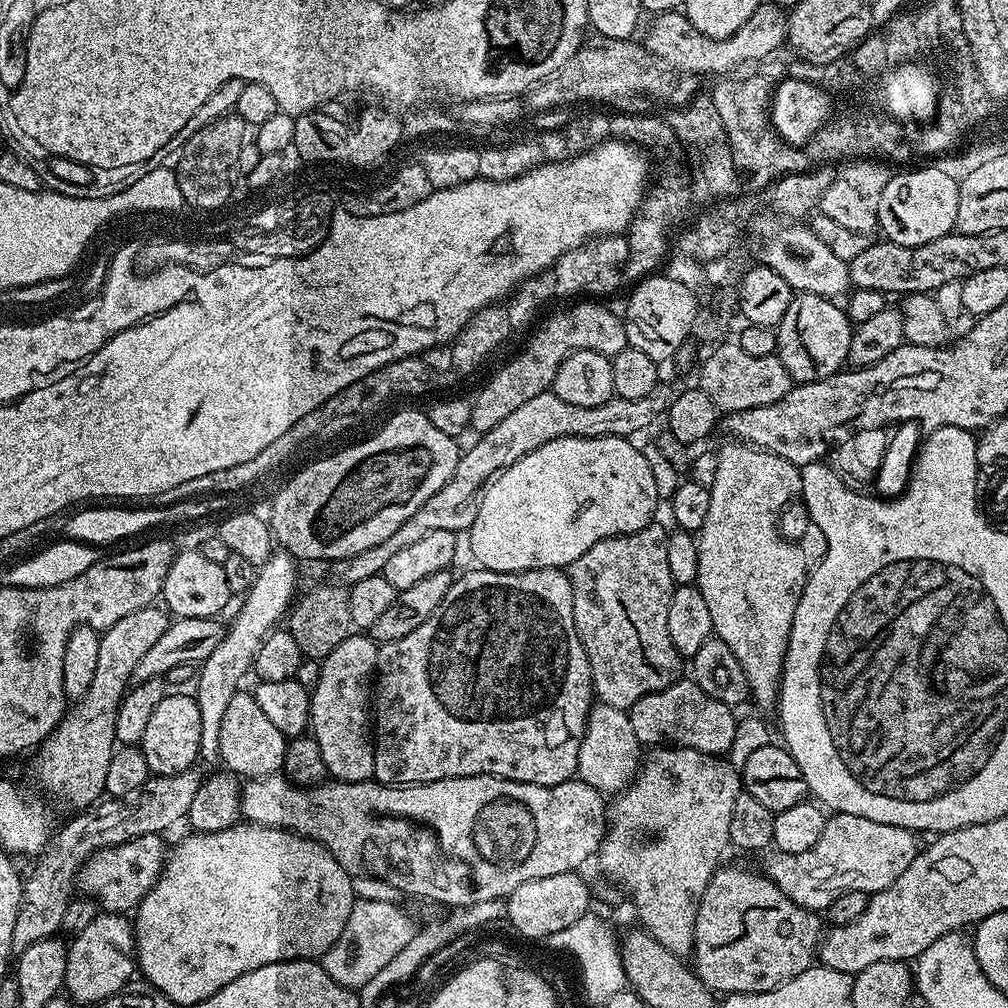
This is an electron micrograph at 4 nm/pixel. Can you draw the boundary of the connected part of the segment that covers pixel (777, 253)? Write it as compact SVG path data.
M800 222L789 223L786 227L789 228L784 228L769 238L768 245L764 248L763 263L766 267L774 270L774 274L782 274L793 293L809 292L831 301L840 298L836 296L847 297L853 287L848 261L838 258L838 254L833 254L830 246L826 246L812 232L811 227Z

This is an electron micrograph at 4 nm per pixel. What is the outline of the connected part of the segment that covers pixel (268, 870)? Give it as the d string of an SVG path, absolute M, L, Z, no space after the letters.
M237 822L234 826L217 832L188 834L181 844L176 844L173 848L171 845L158 882L134 909L135 963L138 965L139 975L144 975L141 977L147 983L153 984L163 996L170 998L178 1006L194 1006L210 998L210 994L218 994L222 986L230 986L234 978L242 978L242 974L258 970L258 966L277 964L283 960L310 960L323 957L324 952L330 950L334 942L338 942L338 934L342 934L342 926L346 926L346 918L350 918L353 903L352 876L318 841L298 836L294 832L286 831L285 828L271 828L247 822Z

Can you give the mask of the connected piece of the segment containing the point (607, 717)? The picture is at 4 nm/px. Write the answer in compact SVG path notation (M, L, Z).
M597 703L588 713L588 725L578 750L579 779L594 786L601 794L619 794L636 779L642 763L642 745L630 726L628 712L622 708Z

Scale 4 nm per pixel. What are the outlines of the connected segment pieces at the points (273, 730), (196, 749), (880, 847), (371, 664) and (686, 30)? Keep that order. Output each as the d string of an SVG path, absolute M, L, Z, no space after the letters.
M241 690L234 694L234 698L230 698L230 706L226 706L226 714L222 717L222 730L218 734L218 750L220 751L220 763L227 771L235 774L240 778L255 778L257 776L275 776L283 769L284 759L286 758L286 750L288 749L289 737L282 734L282 730L278 730L278 726L274 726L274 722L270 722L270 718L266 718L266 714L262 714L262 706L258 706L255 695L251 691Z
M173 691L164 695L158 706L154 706L154 714L150 714L146 734L142 734L138 747L146 758L146 766L151 775L169 776L187 772L199 761L201 742L202 714L198 714L196 697L183 696Z
M837 812L825 819L822 834L818 834L818 842L810 850L802 850L802 854L769 851L763 857L762 871L790 902L798 902L803 908L826 910L834 898L850 894L850 890L869 894L886 890L914 862L918 851L916 840L917 833L910 828Z
M349 634L320 665L320 677L310 692L310 732L322 750L322 758L328 767L328 776L346 783L362 783L374 777L374 712L370 705L374 700L374 673L378 645L371 635Z
M762 2L758 10L730 38L715 40L704 36L689 22L683 11L662 12L651 17L652 25L642 44L660 61L677 72L695 73L697 77L719 78L737 71L739 64L764 60L766 54L779 53L788 39L788 12L776 4Z

